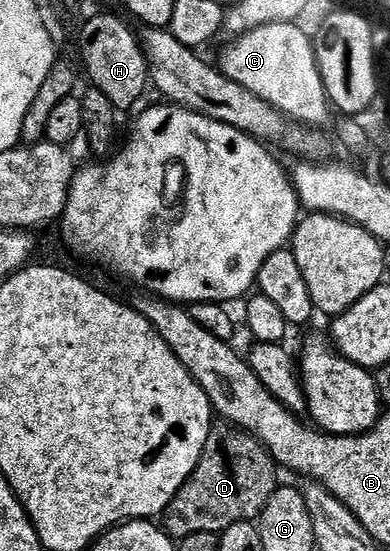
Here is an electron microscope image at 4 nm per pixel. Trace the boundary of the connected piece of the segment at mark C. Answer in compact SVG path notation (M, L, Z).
M296 22L263 24L252 28L249 32L237 35L233 39L236 41L221 54L218 67L226 78L238 82L238 86L246 86L246 90L250 90L258 98L274 106L288 119L305 126L317 126L316 124L324 124L328 120L328 108L330 112L328 90L320 77L320 71L316 65L316 52L312 48L309 33L307 31L304 33L298 25L299 23Z

